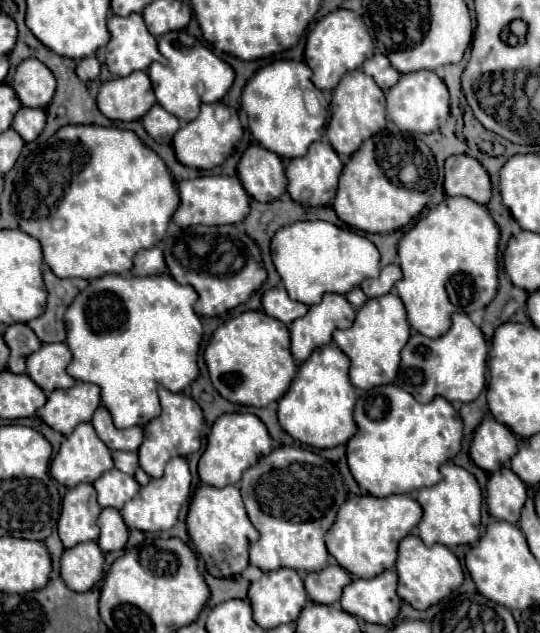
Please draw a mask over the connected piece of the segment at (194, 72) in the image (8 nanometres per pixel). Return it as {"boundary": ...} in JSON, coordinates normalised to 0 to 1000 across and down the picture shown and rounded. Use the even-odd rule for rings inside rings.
{"boundary":[[[319,49],[304,55],[293,68],[293,81],[304,90],[300,100],[281,100],[274,109],[289,163],[296,163],[311,179],[326,182],[333,191],[363,188],[374,163],[404,163],[433,128],[433,112],[422,100],[404,93],[389,77],[363,68],[344,49]],[[344,77],[344,90],[322,90],[322,81]]]}

